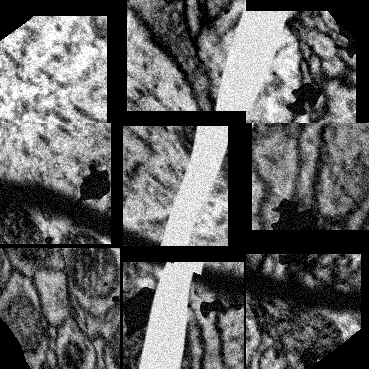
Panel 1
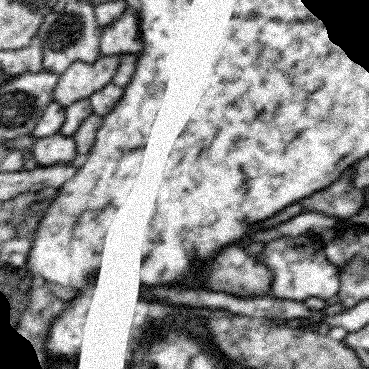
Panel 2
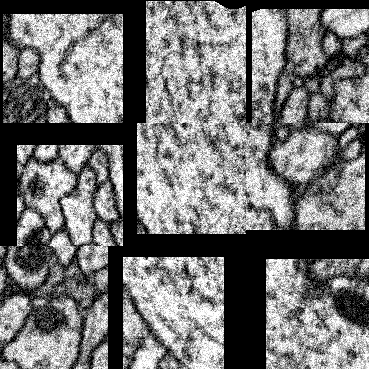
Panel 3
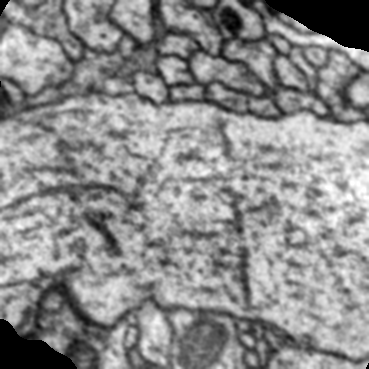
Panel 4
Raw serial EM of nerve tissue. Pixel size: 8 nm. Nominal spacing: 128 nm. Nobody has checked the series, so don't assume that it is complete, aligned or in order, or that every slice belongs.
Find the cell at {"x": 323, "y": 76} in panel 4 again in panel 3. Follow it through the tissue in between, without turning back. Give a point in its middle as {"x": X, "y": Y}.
{"x": 12, "y": 108}

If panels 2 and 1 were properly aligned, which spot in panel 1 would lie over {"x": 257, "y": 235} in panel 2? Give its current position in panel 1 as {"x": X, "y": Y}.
{"x": 207, "y": 95}

